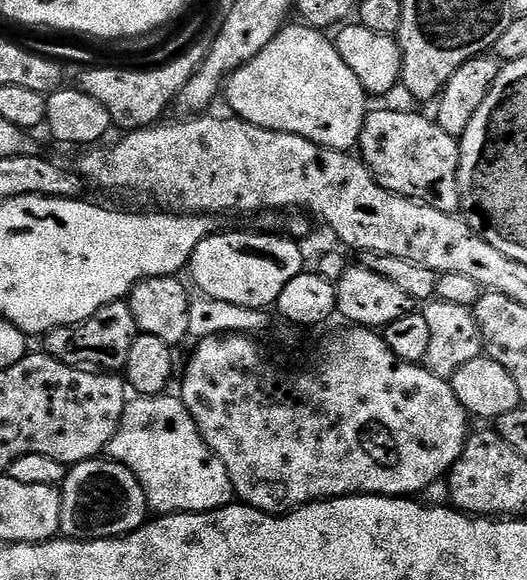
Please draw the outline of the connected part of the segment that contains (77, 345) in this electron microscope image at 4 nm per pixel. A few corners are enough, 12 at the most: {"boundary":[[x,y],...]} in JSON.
{"boundary":[[121,300],[49,330],[51,357],[120,372],[137,333]]}

